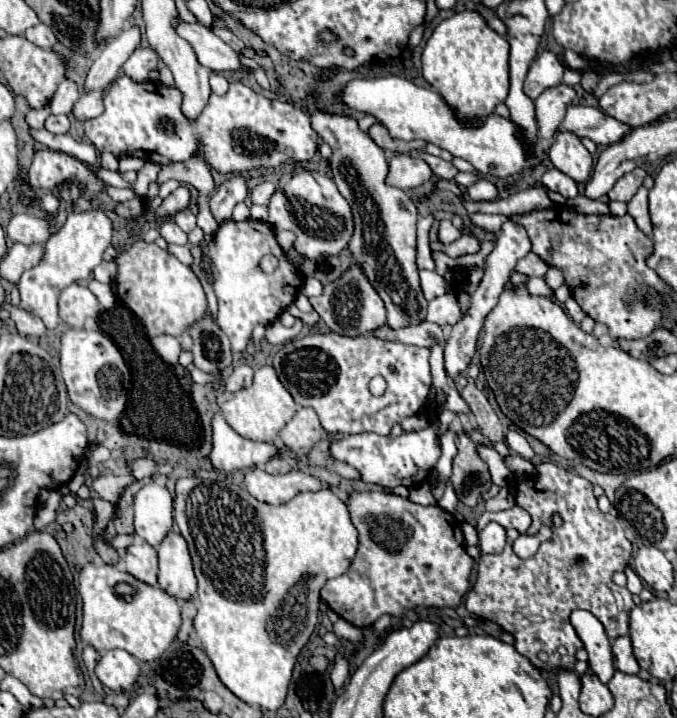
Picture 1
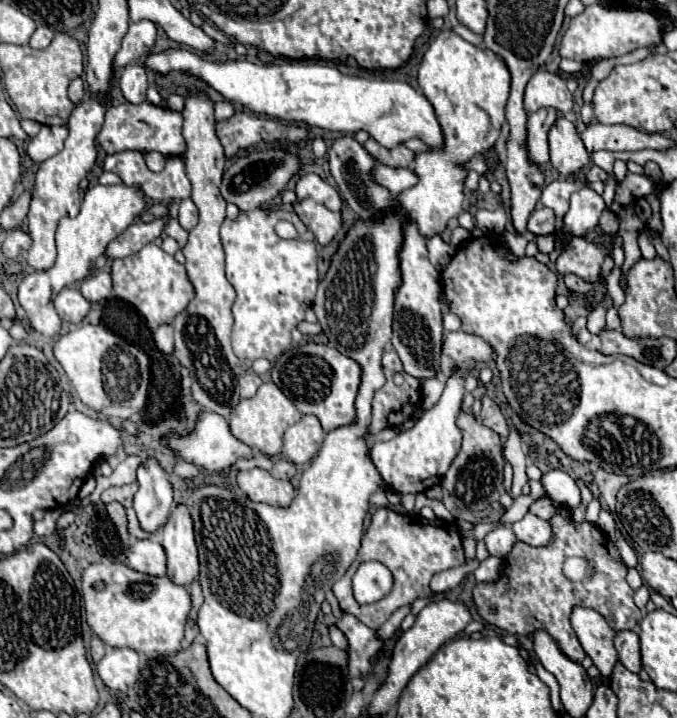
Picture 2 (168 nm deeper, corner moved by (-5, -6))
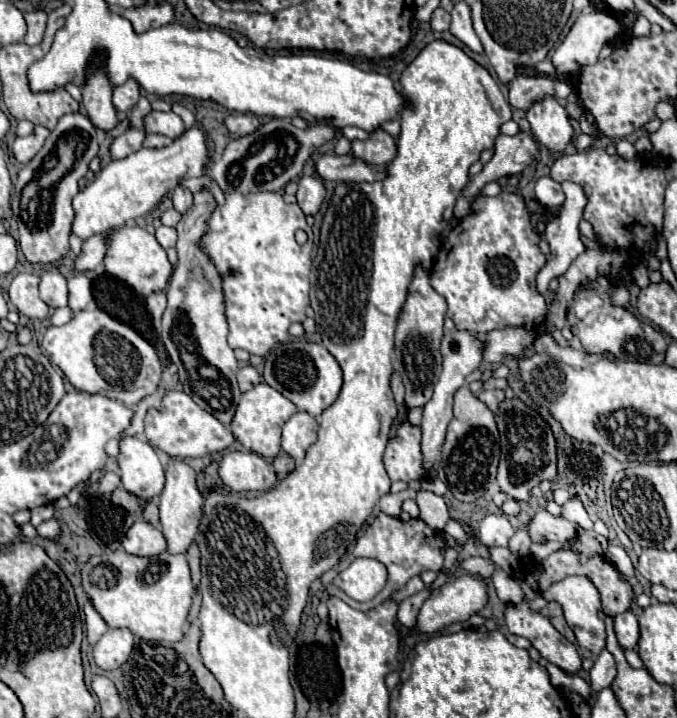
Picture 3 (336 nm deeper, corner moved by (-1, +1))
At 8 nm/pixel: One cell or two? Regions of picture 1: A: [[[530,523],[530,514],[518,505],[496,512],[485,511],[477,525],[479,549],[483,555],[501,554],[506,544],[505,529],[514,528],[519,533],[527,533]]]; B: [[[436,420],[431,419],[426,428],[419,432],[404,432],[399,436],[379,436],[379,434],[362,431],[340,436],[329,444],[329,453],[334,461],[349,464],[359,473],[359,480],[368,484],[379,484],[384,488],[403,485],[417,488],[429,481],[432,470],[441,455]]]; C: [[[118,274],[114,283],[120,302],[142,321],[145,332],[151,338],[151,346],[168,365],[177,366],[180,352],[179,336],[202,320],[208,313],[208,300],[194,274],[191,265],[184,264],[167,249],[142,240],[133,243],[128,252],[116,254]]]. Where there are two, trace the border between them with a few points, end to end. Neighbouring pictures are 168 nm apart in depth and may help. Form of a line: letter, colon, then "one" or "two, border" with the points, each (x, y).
A: two, border (504, 529), (496, 521), (490, 520), (478, 530)
B: one
C: two, border (151, 338), (159, 334), (169, 334), (178, 338)

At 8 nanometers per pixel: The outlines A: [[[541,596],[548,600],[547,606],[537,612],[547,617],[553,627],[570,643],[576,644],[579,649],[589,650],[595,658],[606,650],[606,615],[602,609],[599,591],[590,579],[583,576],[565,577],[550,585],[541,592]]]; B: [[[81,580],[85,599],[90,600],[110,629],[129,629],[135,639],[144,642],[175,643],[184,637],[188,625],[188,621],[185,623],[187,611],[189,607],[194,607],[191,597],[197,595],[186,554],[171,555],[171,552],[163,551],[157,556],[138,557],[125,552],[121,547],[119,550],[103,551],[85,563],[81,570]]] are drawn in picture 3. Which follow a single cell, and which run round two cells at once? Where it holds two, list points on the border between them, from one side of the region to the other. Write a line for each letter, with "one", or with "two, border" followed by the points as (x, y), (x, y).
A: two, border (548, 600), (554, 600), (559, 604), (564, 620), (572, 631), (577, 644)
B: one

